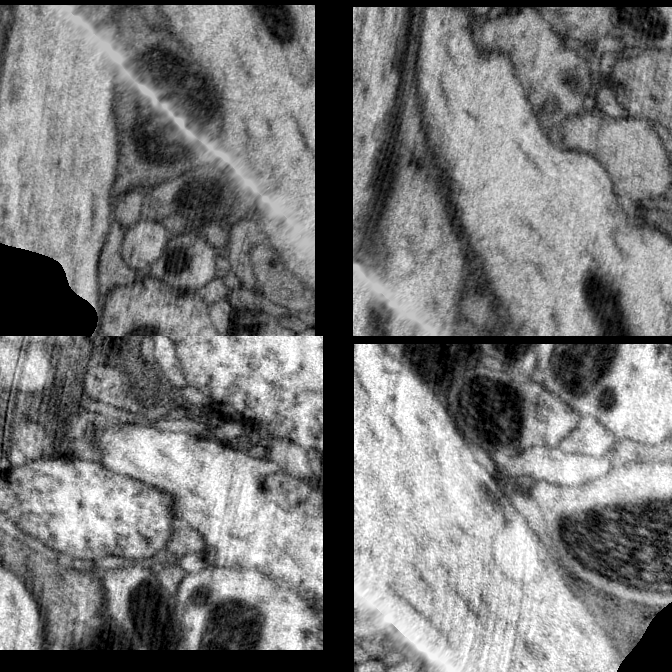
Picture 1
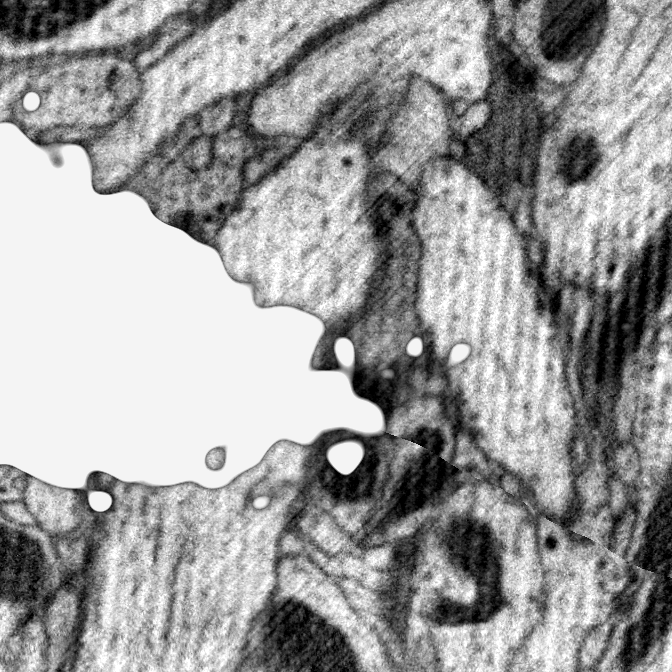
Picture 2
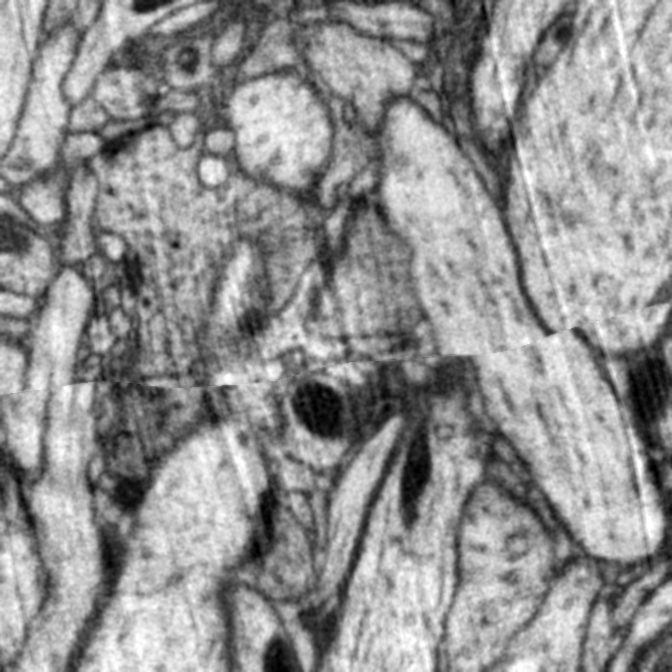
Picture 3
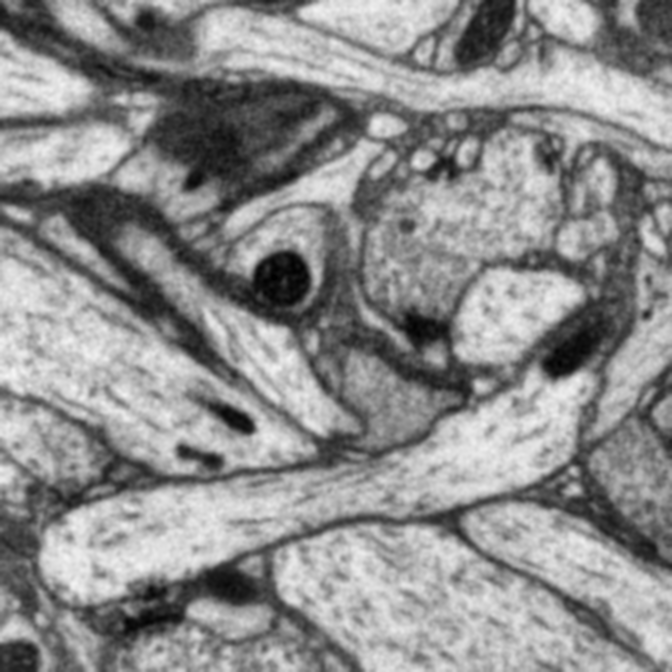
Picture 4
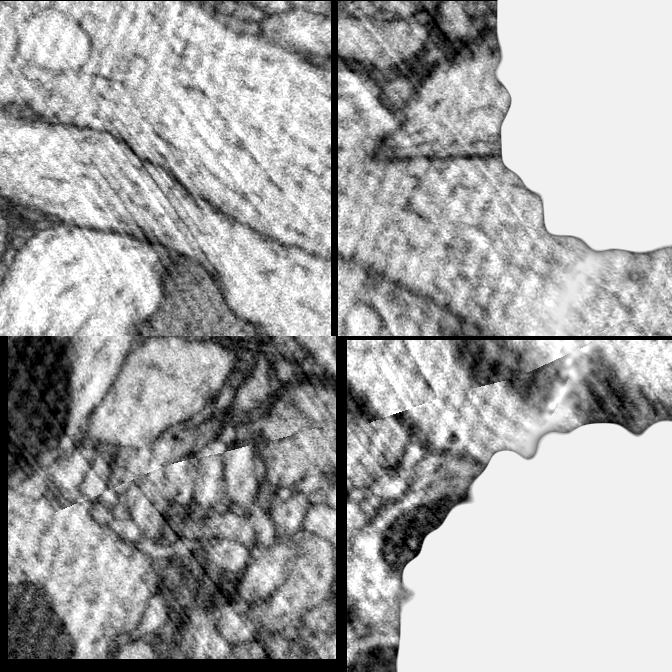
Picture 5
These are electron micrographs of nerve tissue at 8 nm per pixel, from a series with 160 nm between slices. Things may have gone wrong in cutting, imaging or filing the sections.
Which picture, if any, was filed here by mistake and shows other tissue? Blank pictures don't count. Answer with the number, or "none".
none

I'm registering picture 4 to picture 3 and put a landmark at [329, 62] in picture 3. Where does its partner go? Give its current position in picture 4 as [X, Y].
[590, 378]

